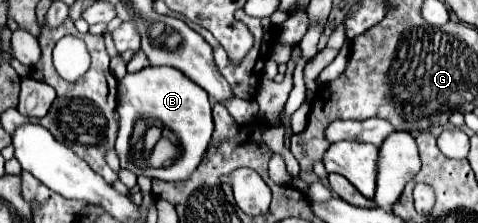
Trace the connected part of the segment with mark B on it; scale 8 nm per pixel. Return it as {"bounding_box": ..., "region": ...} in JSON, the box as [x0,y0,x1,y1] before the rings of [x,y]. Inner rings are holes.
{"bounding_box":[117,65,213,181],"region":[[[149,65],[147,69],[141,69],[139,73],[127,73],[119,81],[117,113],[119,113],[119,131],[125,131],[121,133],[121,137],[129,137],[127,131],[133,131],[135,121],[141,117],[147,117],[147,119],[157,119],[165,127],[169,127],[179,137],[179,143],[183,149],[183,155],[169,167],[159,167],[159,169],[143,167],[143,169],[135,169],[135,173],[157,177],[163,181],[181,181],[181,179],[187,179],[199,167],[199,161],[213,133],[212,105],[209,103],[207,91],[195,85],[175,67]]]}

